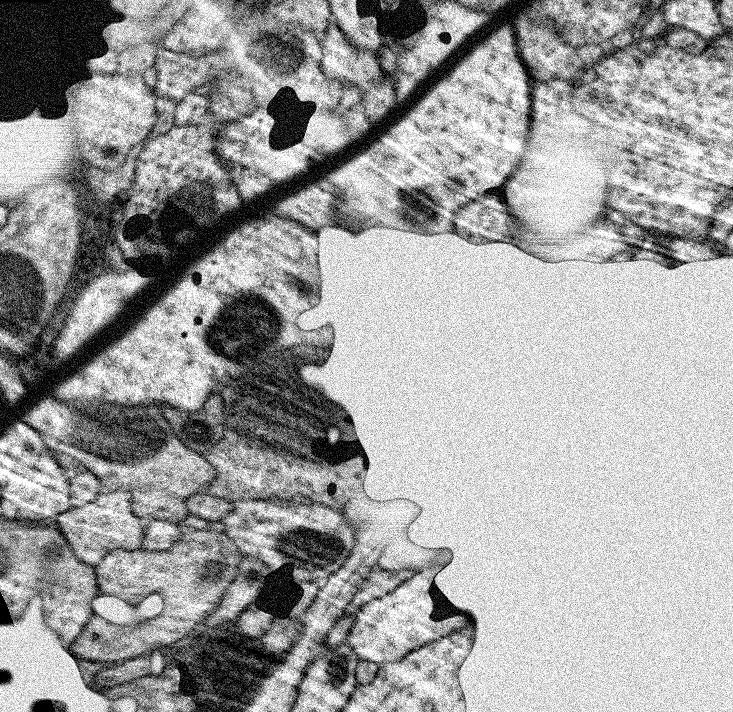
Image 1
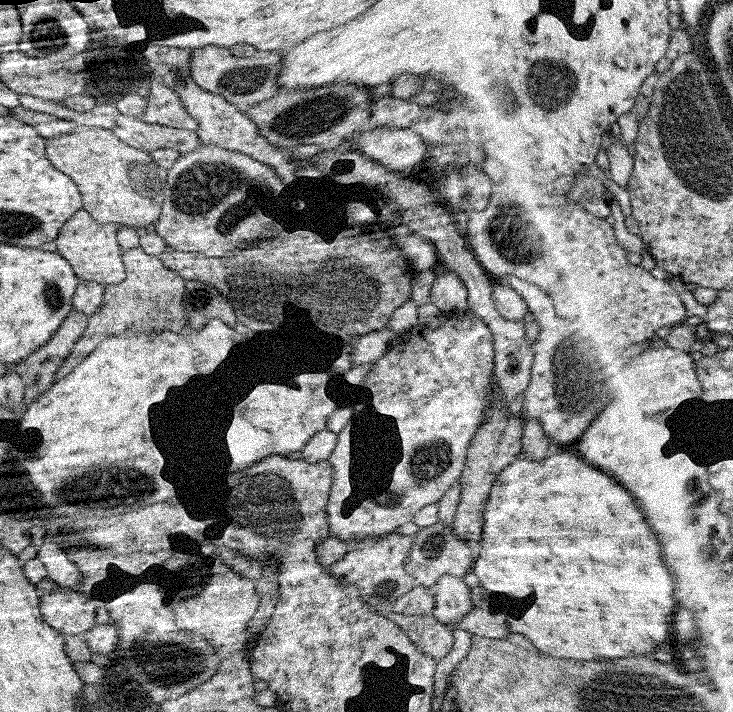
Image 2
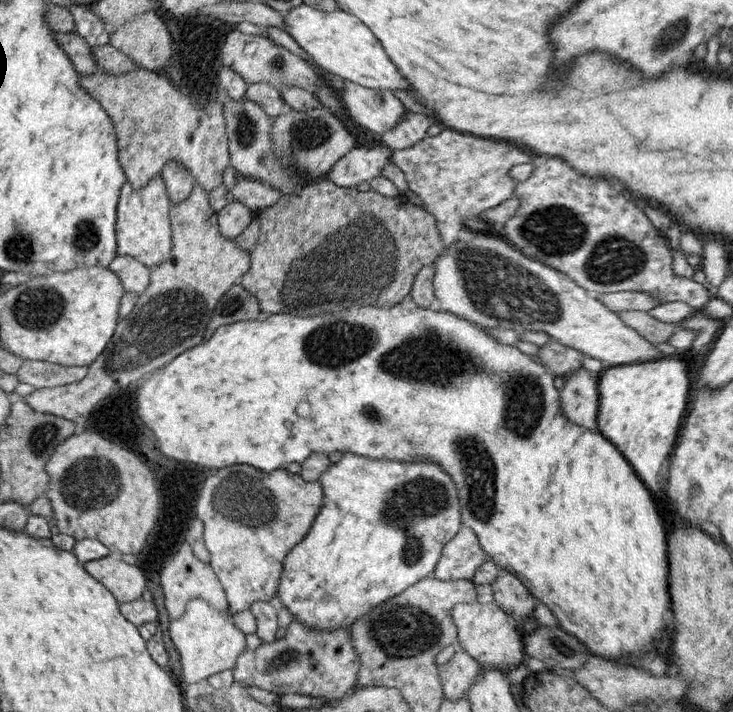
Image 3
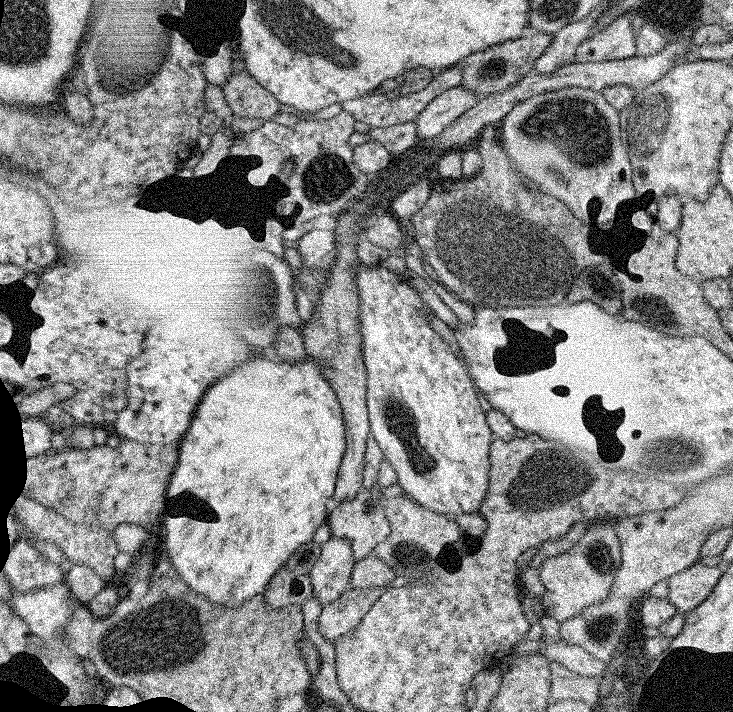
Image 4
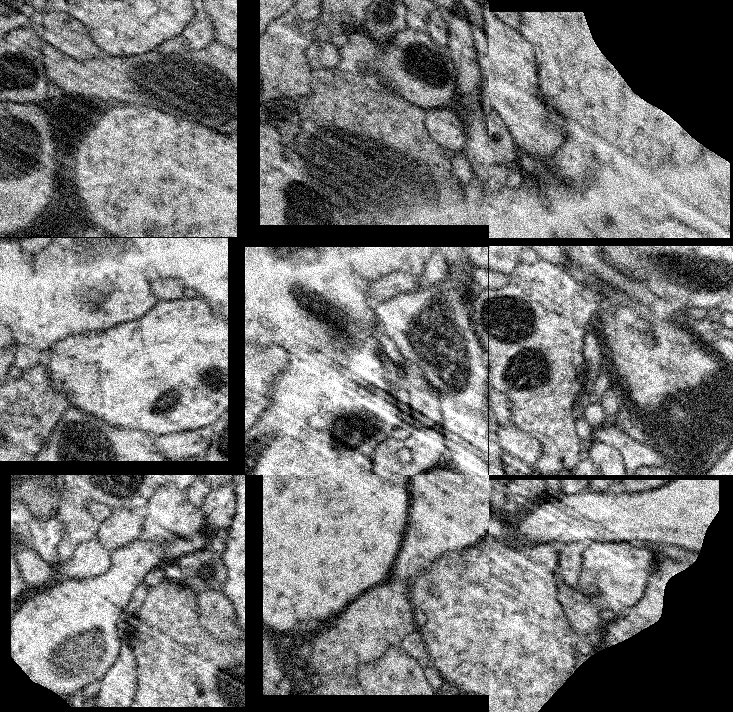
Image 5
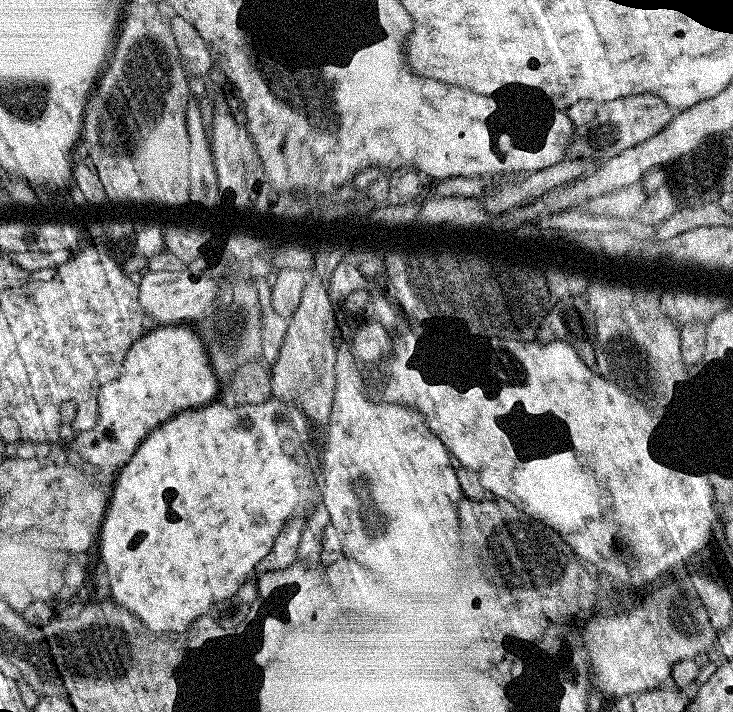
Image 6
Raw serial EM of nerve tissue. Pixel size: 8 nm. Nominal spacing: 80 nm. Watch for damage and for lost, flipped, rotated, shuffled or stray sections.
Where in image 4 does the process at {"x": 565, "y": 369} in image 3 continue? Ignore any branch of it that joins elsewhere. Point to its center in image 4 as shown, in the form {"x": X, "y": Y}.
{"x": 318, "y": 246}

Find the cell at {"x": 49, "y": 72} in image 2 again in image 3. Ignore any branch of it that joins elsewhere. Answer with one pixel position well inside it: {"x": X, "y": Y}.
{"x": 143, "y": 37}

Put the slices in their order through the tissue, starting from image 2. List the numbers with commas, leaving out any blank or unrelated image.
2, 4, 6, 1, 5, 3

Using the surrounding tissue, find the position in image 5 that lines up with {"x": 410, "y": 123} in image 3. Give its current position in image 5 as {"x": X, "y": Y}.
{"x": 503, "y": 155}

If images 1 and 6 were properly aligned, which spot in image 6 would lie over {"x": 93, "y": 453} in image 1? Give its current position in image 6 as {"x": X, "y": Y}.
{"x": 669, "y": 374}

